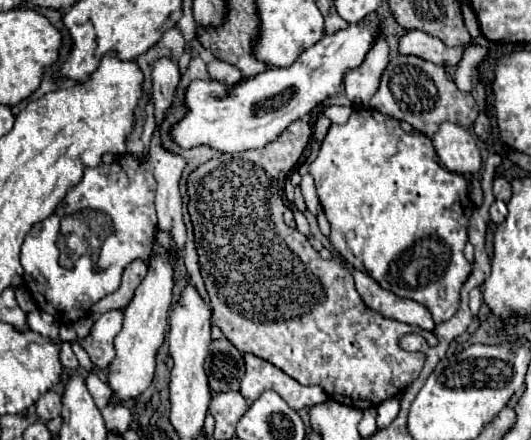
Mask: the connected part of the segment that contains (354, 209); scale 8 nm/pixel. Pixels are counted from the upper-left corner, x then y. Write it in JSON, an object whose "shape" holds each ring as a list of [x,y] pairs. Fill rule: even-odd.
{"shape":[[[355,109],[349,117],[347,123],[343,125],[337,125],[333,123],[321,143],[321,149],[319,149],[319,155],[317,159],[311,163],[309,167],[309,173],[313,175],[315,179],[315,187],[317,187],[317,195],[319,195],[319,201],[323,205],[323,211],[331,223],[331,243],[333,247],[343,255],[343,257],[357,257],[361,261],[361,265],[365,267],[365,271],[387,291],[393,291],[395,295],[399,297],[405,297],[405,299],[413,299],[417,303],[423,303],[425,307],[429,307],[435,323],[443,323],[447,319],[451,319],[455,315],[455,311],[459,309],[459,291],[461,291],[461,285],[467,281],[469,273],[471,273],[471,263],[465,259],[463,255],[463,247],[467,243],[467,225],[469,225],[469,197],[467,197],[467,181],[463,175],[459,173],[453,173],[453,171],[447,171],[445,167],[441,167],[441,163],[437,161],[435,157],[435,149],[431,145],[431,139],[421,133],[421,131],[413,131],[413,133],[407,133],[403,131],[403,127],[399,125],[399,119],[395,117],[389,117],[389,115],[383,115],[379,111],[371,111],[371,109]],[[439,287],[445,287],[447,291],[447,297],[441,299],[439,297]]]}

